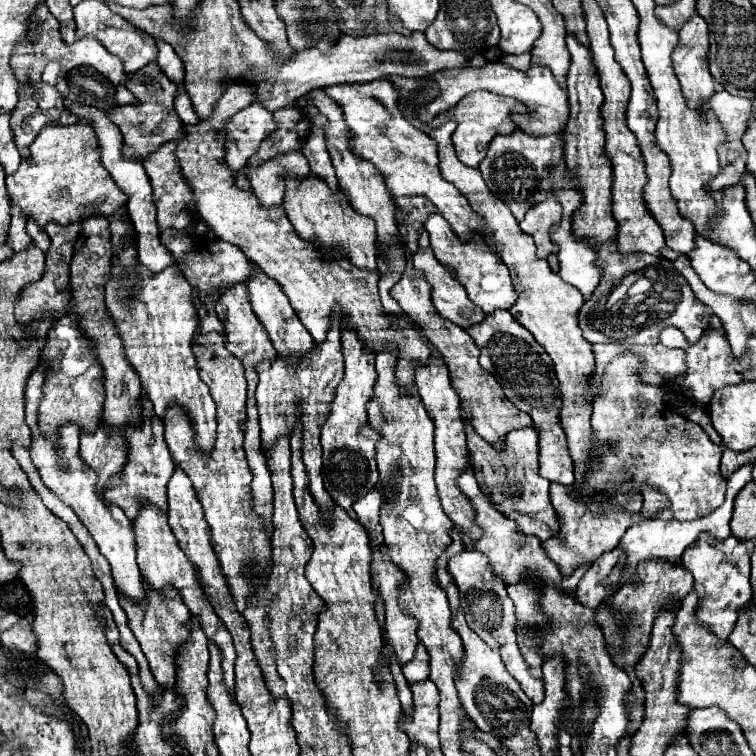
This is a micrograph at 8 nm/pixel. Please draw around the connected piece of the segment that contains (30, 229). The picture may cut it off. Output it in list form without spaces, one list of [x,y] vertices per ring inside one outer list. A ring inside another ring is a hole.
[[[32,222],[26,224],[26,232],[28,232],[28,236],[32,238],[32,244],[34,244],[36,248],[40,248],[40,250],[44,250],[44,252],[50,248],[50,238],[48,238],[48,234],[46,234],[44,230],[40,230],[38,226],[34,226]]]

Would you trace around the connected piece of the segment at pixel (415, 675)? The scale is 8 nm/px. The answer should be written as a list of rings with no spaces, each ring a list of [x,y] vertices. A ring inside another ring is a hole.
[[[418,644],[412,662],[406,662],[402,666],[402,672],[404,672],[406,680],[408,680],[408,684],[420,682],[420,680],[424,680],[428,676],[428,652],[424,650],[422,644]]]

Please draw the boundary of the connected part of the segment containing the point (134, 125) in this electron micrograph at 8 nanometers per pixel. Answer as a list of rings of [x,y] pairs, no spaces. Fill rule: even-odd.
[[[156,62],[144,66],[136,74],[130,76],[128,80],[128,90],[138,98],[136,104],[132,106],[120,106],[118,110],[110,112],[108,118],[120,128],[124,136],[124,156],[136,158],[136,154],[144,160],[152,150],[156,150],[162,142],[170,140],[180,140],[184,136],[182,132],[182,120],[174,112],[174,96],[176,96],[176,84],[172,84],[156,66]],[[142,76],[152,76],[154,78],[154,92],[148,92],[142,86]]]

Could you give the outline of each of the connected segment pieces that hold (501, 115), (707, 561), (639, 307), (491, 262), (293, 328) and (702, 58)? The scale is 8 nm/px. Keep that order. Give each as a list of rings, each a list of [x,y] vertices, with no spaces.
[[[480,90],[480,92],[468,94],[464,100],[460,100],[452,112],[436,116],[432,120],[432,126],[440,126],[440,122],[454,116],[454,120],[458,122],[458,128],[456,128],[456,132],[452,136],[452,140],[456,144],[456,154],[458,154],[460,162],[464,162],[466,166],[478,168],[480,162],[484,160],[486,152],[488,152],[488,146],[490,146],[492,138],[494,136],[508,136],[518,128],[516,122],[512,120],[514,114],[530,114],[530,112],[528,112],[526,104],[522,104],[522,102],[518,102],[514,98],[498,96],[498,94],[492,94],[492,92],[482,92]]]
[[[702,534],[696,546],[688,548],[680,558],[682,568],[692,572],[694,576],[694,590],[698,594],[698,608],[694,614],[698,622],[708,626],[710,632],[720,640],[726,640],[730,636],[730,632],[736,626],[740,610],[748,608],[752,600],[752,588],[750,588],[752,550],[754,550],[752,540],[738,540],[730,536],[724,542],[716,542],[712,536]]]
[[[608,244],[600,250],[596,266],[600,266],[600,270],[602,270],[600,284],[596,286],[592,296],[584,302],[584,306],[580,308],[580,314],[578,314],[578,326],[584,334],[584,340],[588,340],[590,344],[614,342],[614,344],[626,344],[626,346],[630,346],[630,344],[648,344],[650,346],[650,344],[658,342],[658,336],[660,336],[662,328],[666,328],[666,326],[674,326],[674,328],[682,330],[682,334],[686,336],[688,342],[696,342],[704,334],[704,328],[708,324],[708,316],[712,314],[712,310],[708,310],[708,306],[704,306],[700,300],[694,298],[684,276],[664,256],[662,258],[652,256],[652,254],[620,256],[616,252],[616,244]]]
[[[430,214],[424,220],[424,228],[430,234],[430,248],[434,252],[434,256],[438,258],[438,262],[442,262],[446,266],[446,270],[450,270],[454,274],[454,278],[464,286],[468,298],[480,306],[486,314],[494,312],[494,310],[508,310],[514,302],[516,302],[516,292],[508,274],[508,268],[496,258],[494,252],[488,250],[486,242],[480,240],[480,234],[472,234],[472,238],[468,242],[462,242],[450,228],[450,224],[440,218],[440,214]]]
[[[264,272],[256,274],[256,278],[252,278],[246,286],[248,286],[252,308],[254,308],[256,316],[260,318],[262,326],[266,328],[266,332],[268,332],[276,352],[280,354],[280,358],[304,358],[304,354],[310,354],[312,346],[314,346],[312,336],[304,328],[304,324],[300,322],[296,310],[290,306],[290,300],[282,292],[282,286],[274,278],[268,278]]]
[[[692,16],[680,28],[680,48],[672,54],[676,76],[682,84],[688,106],[698,108],[714,94],[712,74],[708,70],[710,32],[704,18]]]

